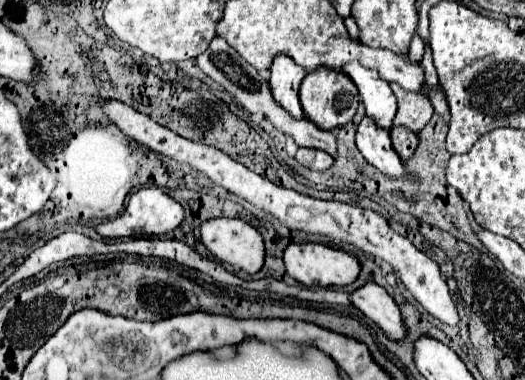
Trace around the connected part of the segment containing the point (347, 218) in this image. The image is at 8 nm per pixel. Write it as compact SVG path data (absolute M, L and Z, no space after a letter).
M100 99L100 107L102 107L104 115L108 117L108 121L112 125L116 125L126 137L130 137L130 139L138 141L140 145L146 145L152 151L162 153L162 155L166 155L166 157L170 157L178 163L190 165L192 169L196 169L198 173L208 177L212 183L216 183L224 189L228 189L230 193L246 199L254 207L274 215L288 229L296 229L296 231L304 231L304 233L320 233L320 235L326 235L334 243L348 243L348 245L354 245L356 249L364 251L366 255L372 255L374 259L380 259L380 261L384 259L386 263L390 263L394 267L394 271L400 275L404 287L412 293L412 297L430 315L434 315L436 319L440 319L442 323L446 323L450 327L460 325L456 305L454 305L454 301L448 293L448 285L446 285L446 279L442 277L442 273L438 269L438 263L432 261L420 249L416 249L410 239L398 235L380 213L376 213L372 209L362 209L358 205L342 203L342 201L316 199L316 197L298 193L294 189L282 187L282 185L270 181L268 177L246 169L246 165L234 161L230 155L226 155L224 151L220 151L216 147L210 147L210 145L204 145L204 143L194 143L190 139L184 139L184 137L176 135L168 127L156 123L152 117L136 111L134 107L126 105L122 101Z

